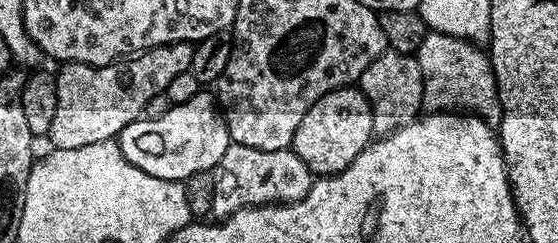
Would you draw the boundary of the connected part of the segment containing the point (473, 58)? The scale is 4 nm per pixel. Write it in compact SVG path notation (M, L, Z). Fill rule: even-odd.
M426 31L423 42L415 53L423 74L422 105L429 110L460 110L465 114L478 116L490 126L500 125L501 103L497 97L497 79L493 73L493 63L478 45L470 40L460 40L442 32Z

